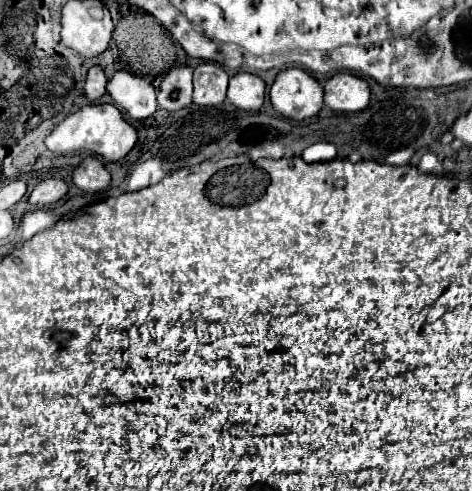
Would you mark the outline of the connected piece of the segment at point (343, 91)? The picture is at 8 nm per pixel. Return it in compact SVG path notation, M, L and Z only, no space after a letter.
M335 73L325 83L325 105L333 111L361 111L369 103L369 87L365 79L353 73Z

